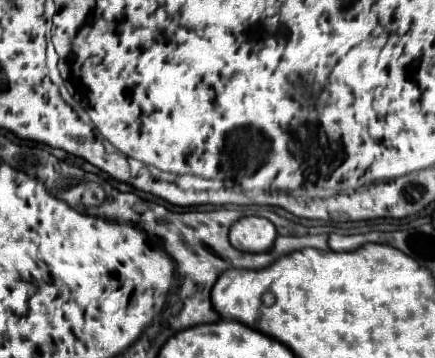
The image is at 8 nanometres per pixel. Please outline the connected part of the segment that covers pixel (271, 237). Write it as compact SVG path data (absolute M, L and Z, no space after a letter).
M241 217L231 225L229 241L235 249L249 253L265 253L273 247L277 229L269 219L263 217Z

